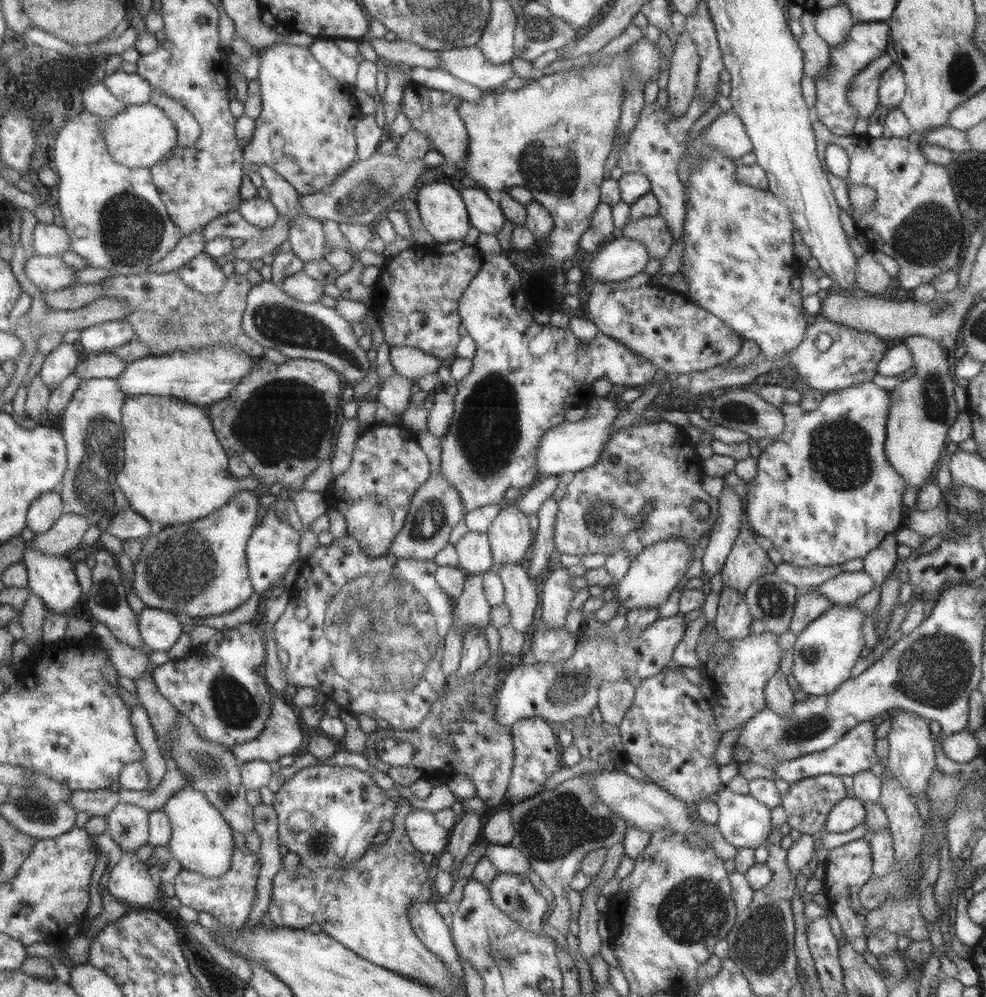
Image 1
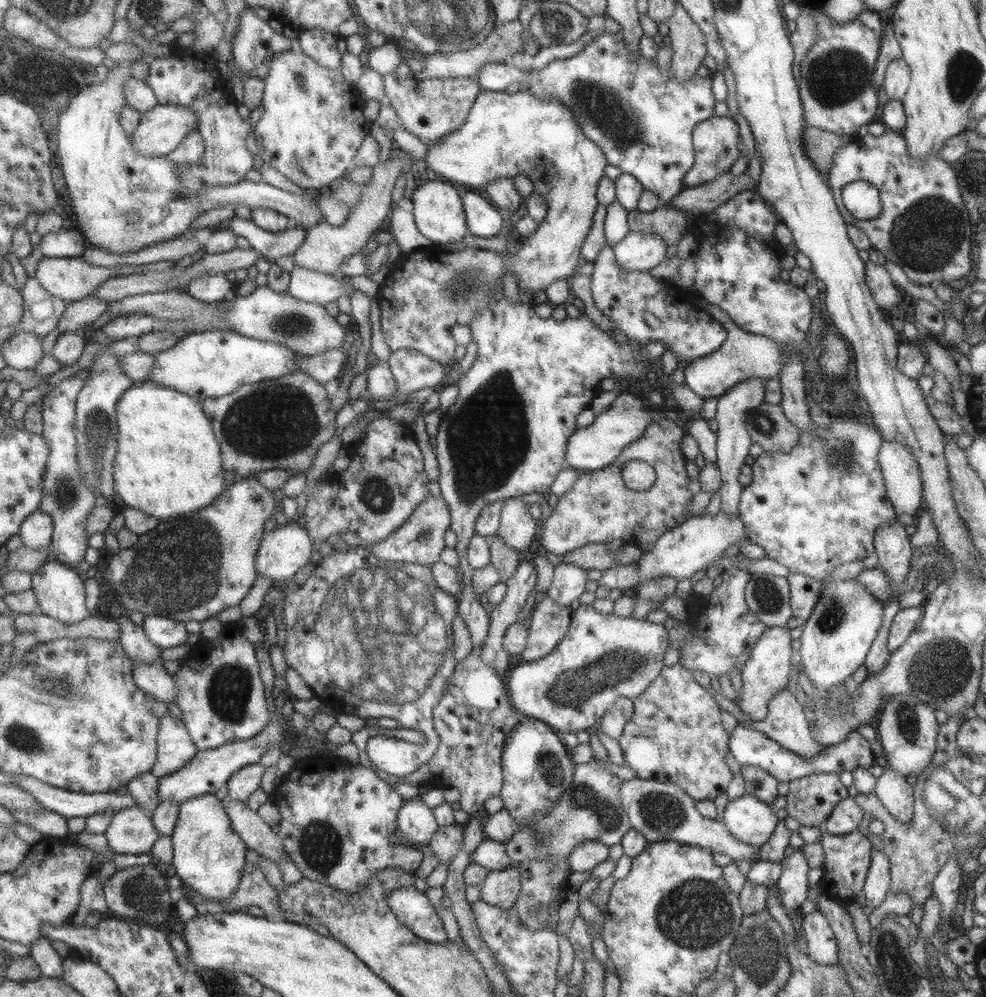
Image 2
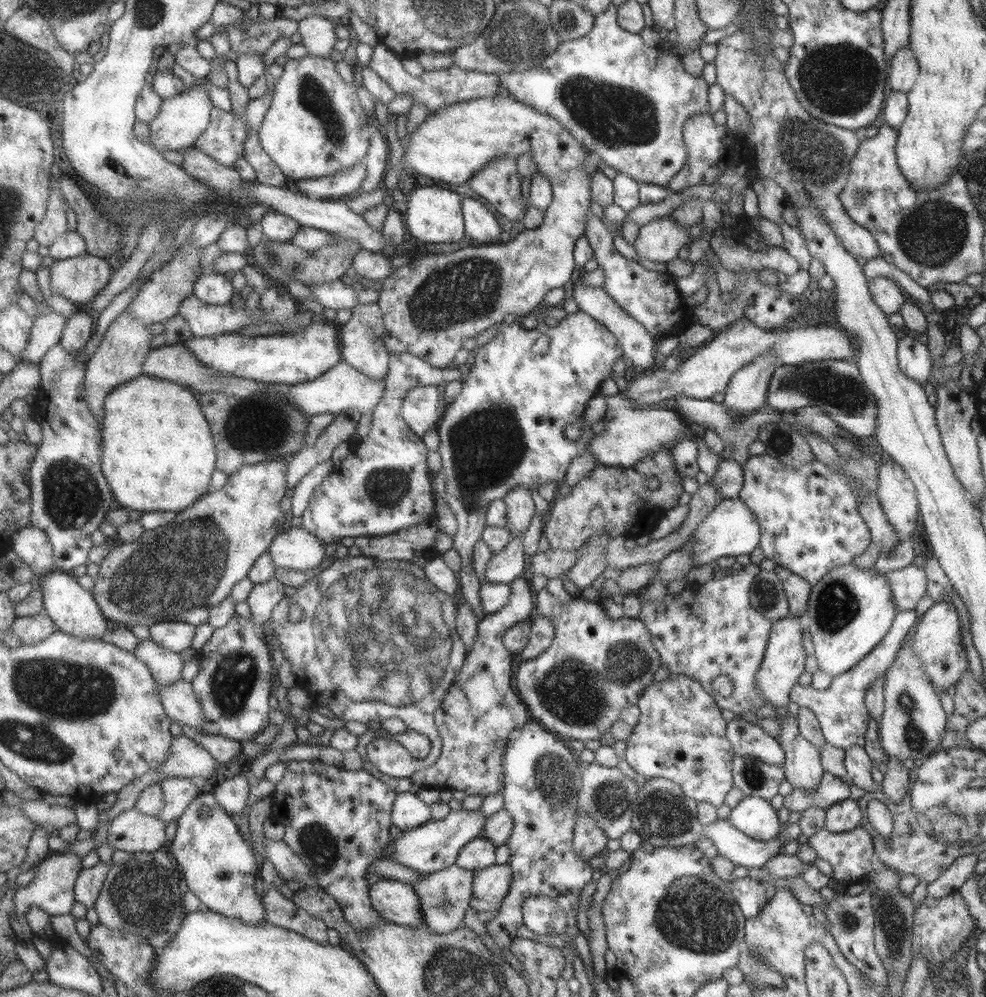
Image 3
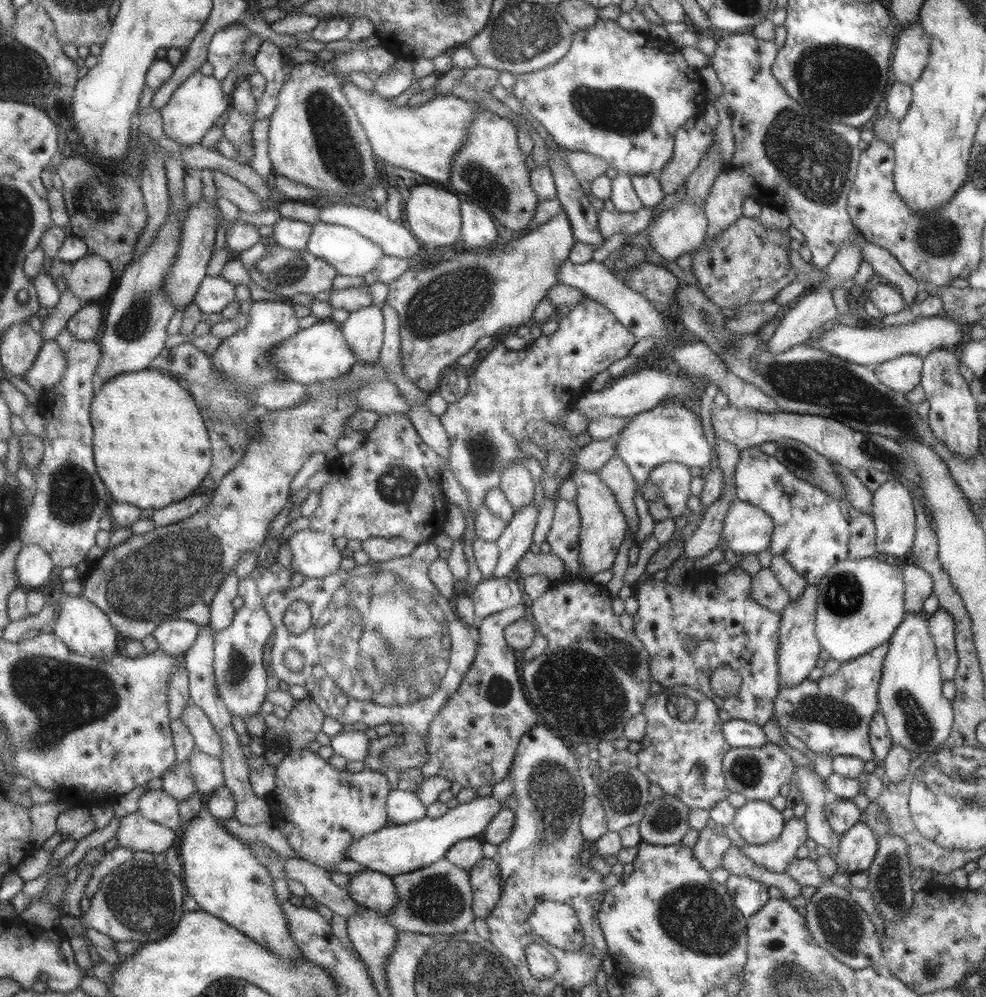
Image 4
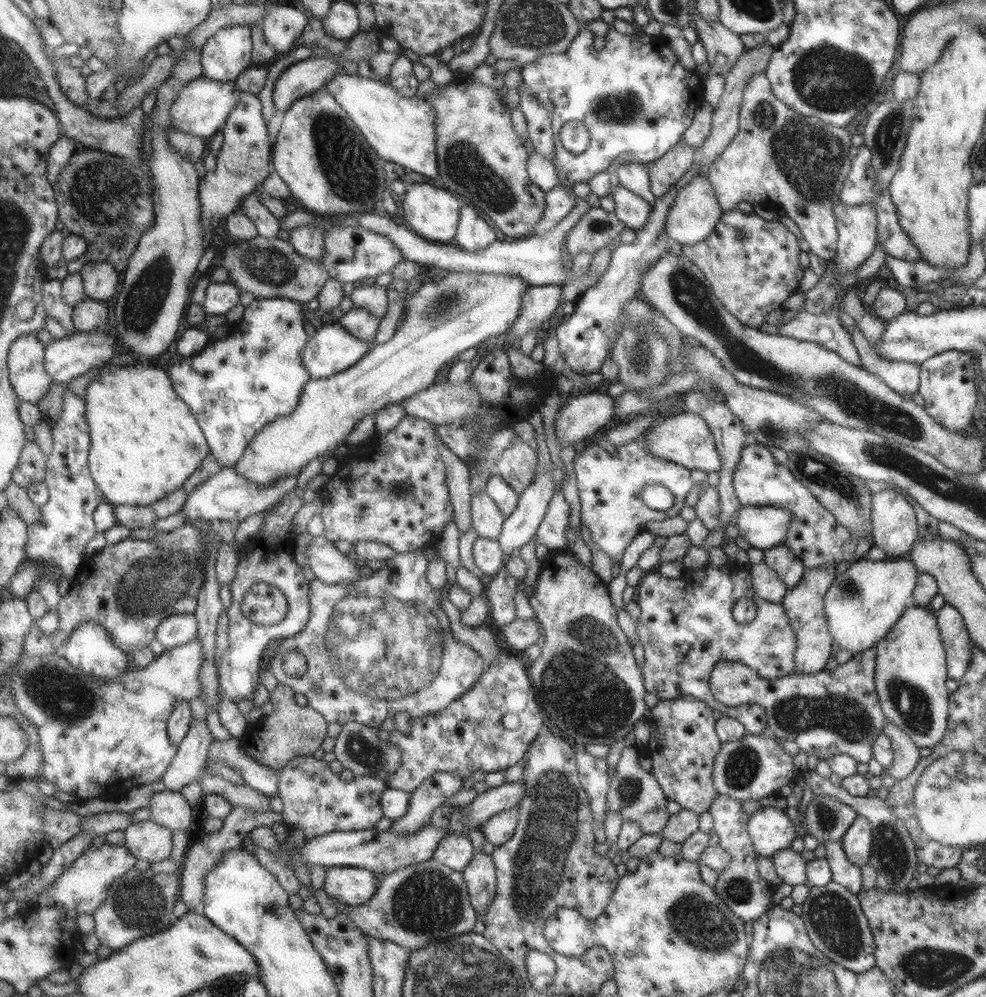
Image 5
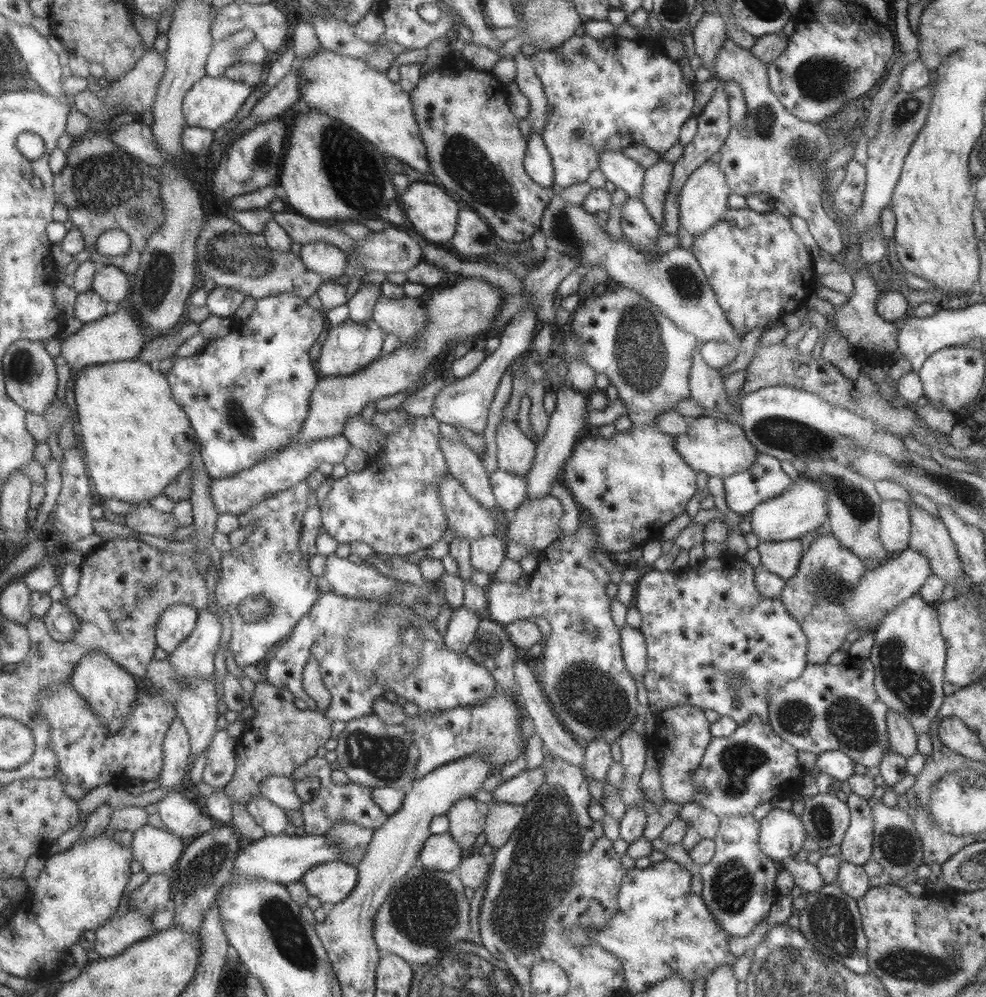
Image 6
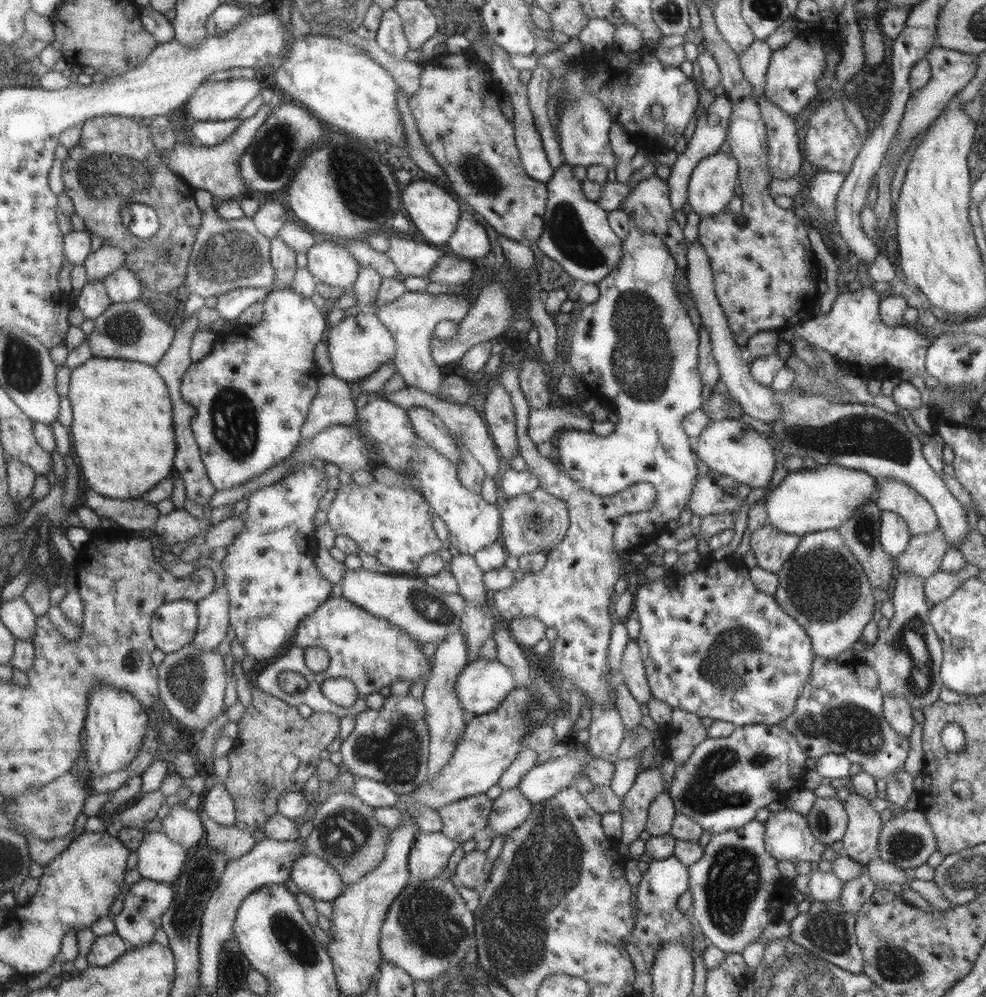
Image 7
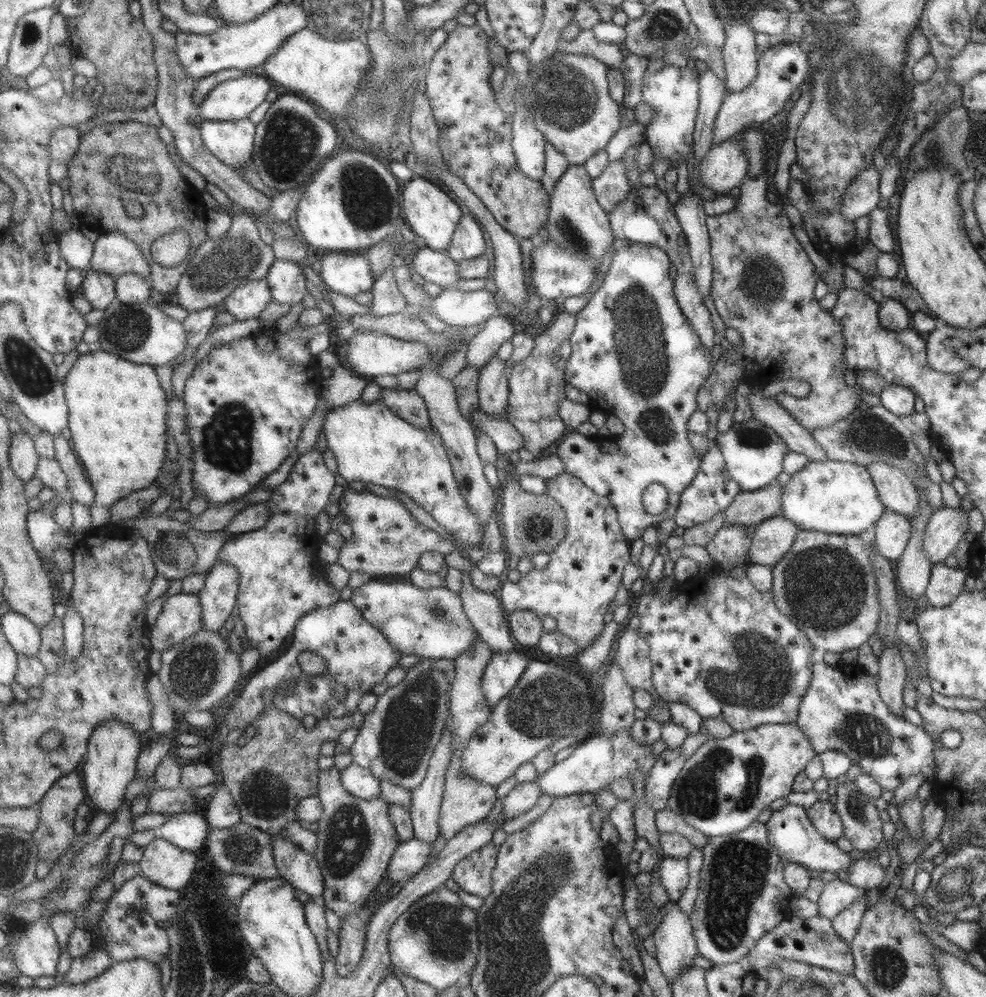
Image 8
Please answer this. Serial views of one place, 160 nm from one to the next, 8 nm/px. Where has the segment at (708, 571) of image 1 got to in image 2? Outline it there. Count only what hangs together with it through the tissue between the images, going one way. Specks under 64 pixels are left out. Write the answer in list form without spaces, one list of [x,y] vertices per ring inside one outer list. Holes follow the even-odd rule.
[[[749,378],[743,380],[739,384],[735,384],[729,388],[722,396],[717,398],[717,412],[715,414],[715,424],[717,425],[717,442],[715,466],[720,473],[722,480],[721,486],[718,488],[720,494],[720,510],[725,511],[727,516],[737,516],[739,513],[738,502],[740,499],[740,488],[737,477],[740,467],[744,464],[745,456],[747,456],[748,448],[752,444],[747,430],[745,430],[745,419],[749,412],[759,407],[763,403],[765,397],[765,382],[763,378]]]

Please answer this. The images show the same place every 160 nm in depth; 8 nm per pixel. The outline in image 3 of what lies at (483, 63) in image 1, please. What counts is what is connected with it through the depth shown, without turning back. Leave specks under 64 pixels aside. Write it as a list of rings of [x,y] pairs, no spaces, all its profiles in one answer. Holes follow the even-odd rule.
[[[610,4],[603,12],[594,15],[591,30],[575,40],[567,40],[560,42],[555,52],[551,53],[533,68],[522,70],[521,72],[509,72],[504,76],[498,77],[498,88],[503,86],[508,90],[509,96],[527,106],[533,107],[539,114],[548,114],[554,118],[556,122],[564,128],[579,144],[582,144],[589,151],[593,151],[596,155],[602,158],[606,166],[610,166],[617,173],[623,173],[636,180],[639,183],[657,184],[663,188],[668,187],[669,179],[683,166],[684,160],[688,159],[686,148],[682,139],[682,124],[687,120],[688,116],[698,112],[708,112],[709,107],[707,104],[707,83],[702,77],[695,77],[687,73],[683,69],[680,57],[667,54],[664,45],[657,48],[648,48],[643,44],[640,36],[627,32],[619,28],[616,17],[616,8]]]

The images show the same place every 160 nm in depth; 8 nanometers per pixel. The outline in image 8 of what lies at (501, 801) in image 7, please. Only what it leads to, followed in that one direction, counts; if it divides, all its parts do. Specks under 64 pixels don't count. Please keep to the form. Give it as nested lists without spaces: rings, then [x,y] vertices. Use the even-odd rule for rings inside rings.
[[[537,781],[516,783],[516,785],[503,797],[502,811],[508,820],[523,814],[537,802],[542,794]]]

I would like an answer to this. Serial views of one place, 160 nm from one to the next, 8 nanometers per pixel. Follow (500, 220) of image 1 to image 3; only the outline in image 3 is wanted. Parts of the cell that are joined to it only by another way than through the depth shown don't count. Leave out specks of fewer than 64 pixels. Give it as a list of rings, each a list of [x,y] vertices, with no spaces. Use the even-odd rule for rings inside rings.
[[[460,198],[460,207],[464,224],[464,234],[468,241],[493,242],[499,240],[499,224],[487,206],[471,198]]]

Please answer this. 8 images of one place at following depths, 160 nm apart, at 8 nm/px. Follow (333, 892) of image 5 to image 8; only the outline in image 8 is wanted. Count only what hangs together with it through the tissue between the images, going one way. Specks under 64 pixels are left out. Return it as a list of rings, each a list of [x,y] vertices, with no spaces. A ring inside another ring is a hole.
[[[275,836],[270,843],[279,877],[293,889],[300,890],[310,898],[322,896],[325,885],[314,858],[288,838]]]

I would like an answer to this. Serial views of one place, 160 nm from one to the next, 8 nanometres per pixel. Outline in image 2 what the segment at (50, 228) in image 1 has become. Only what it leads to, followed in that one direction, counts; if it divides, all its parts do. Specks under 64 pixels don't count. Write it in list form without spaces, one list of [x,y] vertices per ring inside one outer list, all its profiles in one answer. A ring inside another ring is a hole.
[[[63,228],[58,233],[53,232],[41,238],[39,249],[43,252],[44,257],[49,258],[73,258],[83,257],[85,254],[86,238],[83,236],[81,230],[77,228]]]

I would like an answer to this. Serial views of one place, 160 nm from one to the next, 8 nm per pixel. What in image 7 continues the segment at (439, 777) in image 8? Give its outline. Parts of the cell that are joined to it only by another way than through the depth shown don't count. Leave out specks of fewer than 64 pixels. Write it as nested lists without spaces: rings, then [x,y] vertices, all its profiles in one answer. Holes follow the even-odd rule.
[[[460,630],[448,636],[443,642],[437,644],[431,663],[431,674],[424,682],[422,701],[425,707],[425,716],[428,731],[428,765],[426,768],[426,780],[431,780],[438,775],[444,764],[451,758],[456,740],[462,734],[466,725],[465,712],[460,707],[459,699],[455,694],[455,681],[459,671],[467,664],[466,648]]]

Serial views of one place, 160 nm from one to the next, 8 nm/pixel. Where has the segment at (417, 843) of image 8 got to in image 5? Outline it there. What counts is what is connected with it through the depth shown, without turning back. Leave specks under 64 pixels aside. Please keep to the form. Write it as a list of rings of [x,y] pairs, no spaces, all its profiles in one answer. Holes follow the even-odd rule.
[[[455,831],[439,839],[432,859],[455,871],[461,871],[473,856],[473,848],[462,831]]]

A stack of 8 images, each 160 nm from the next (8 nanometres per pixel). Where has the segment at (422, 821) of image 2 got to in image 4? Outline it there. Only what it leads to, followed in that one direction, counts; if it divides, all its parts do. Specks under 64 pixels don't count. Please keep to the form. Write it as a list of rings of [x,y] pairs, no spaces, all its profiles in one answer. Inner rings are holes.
[[[390,789],[386,796],[386,816],[393,825],[407,824],[426,816],[426,807],[414,792]]]

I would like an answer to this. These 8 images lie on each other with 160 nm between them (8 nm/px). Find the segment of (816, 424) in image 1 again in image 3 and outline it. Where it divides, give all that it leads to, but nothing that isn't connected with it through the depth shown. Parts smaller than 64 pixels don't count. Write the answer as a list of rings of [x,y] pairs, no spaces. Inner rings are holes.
[[[868,448],[859,449],[859,459],[841,457],[845,473],[839,473],[837,469],[827,469],[816,460],[801,466],[801,469],[791,469],[765,453],[747,458],[742,466],[743,484],[737,498],[755,514],[760,532],[757,547],[761,549],[764,558],[780,564],[813,586],[828,570],[851,563],[869,546],[870,534],[859,516],[857,503],[860,496],[856,492],[859,487],[865,487],[868,493],[876,492],[878,468],[869,451]]]

